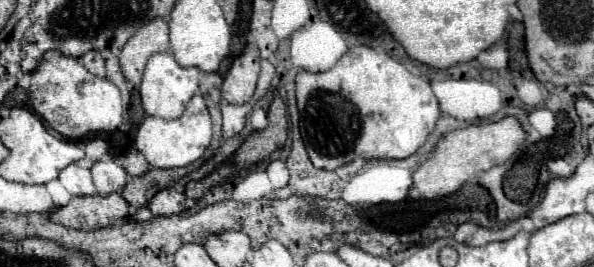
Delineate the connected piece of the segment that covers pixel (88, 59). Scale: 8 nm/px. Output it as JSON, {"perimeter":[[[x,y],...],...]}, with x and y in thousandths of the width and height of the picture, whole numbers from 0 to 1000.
{"perimeter":[[[152,187],[152,195],[145,195],[138,217],[135,217],[135,232],[141,240],[141,255],[148,262],[148,270],[155,270],[158,285],[175,285],[175,217],[168,210],[168,195],[162,195],[162,187]]]}

